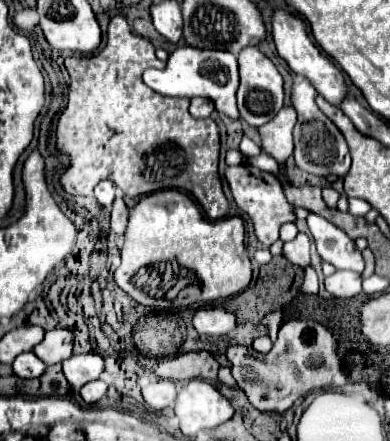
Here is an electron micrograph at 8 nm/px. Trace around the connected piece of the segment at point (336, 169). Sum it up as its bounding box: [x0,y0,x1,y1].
[291,79,351,177]

